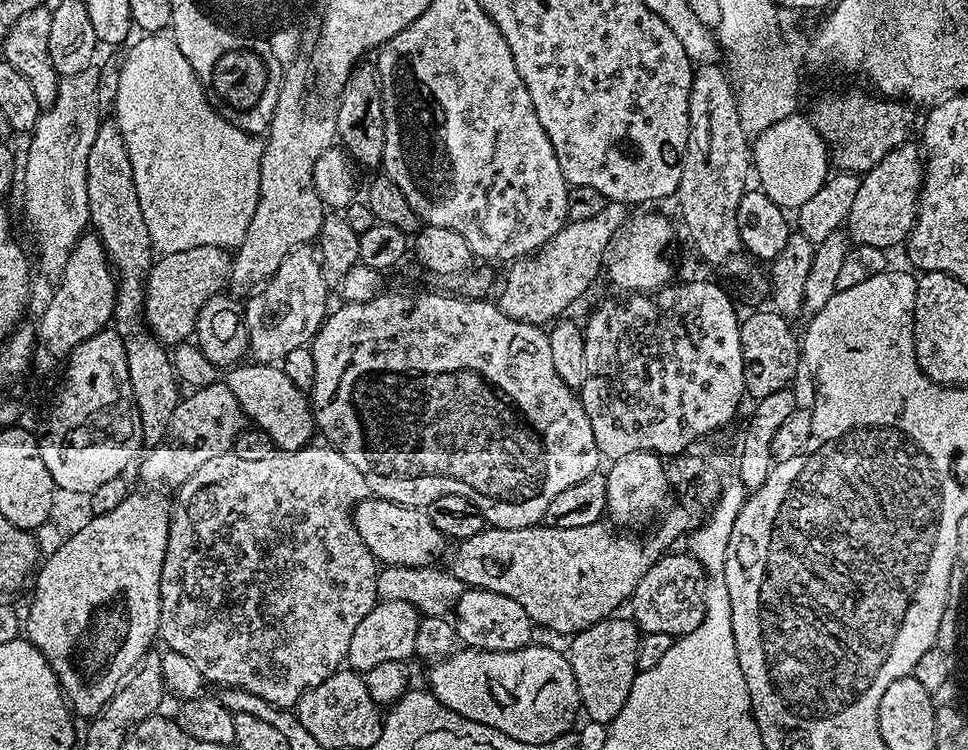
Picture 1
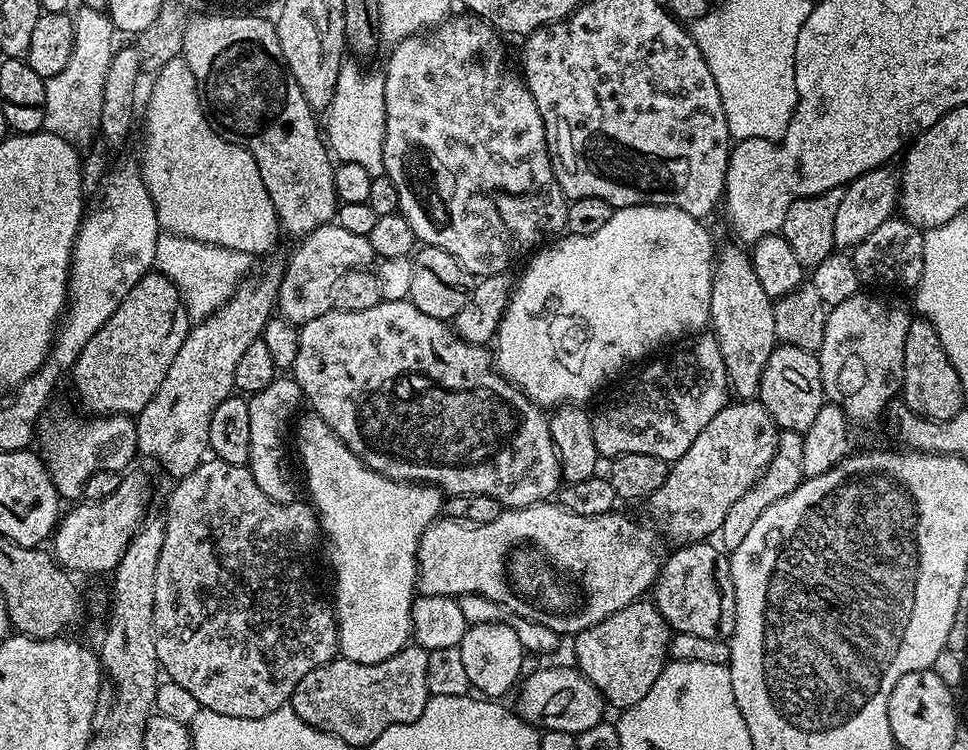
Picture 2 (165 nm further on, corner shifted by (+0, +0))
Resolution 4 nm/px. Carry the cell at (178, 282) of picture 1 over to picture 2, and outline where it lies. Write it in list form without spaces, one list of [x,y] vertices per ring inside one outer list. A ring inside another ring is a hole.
[[[155,270],[143,276],[122,298],[122,306],[110,314],[110,318],[82,346],[82,354],[78,354],[75,364],[70,369],[70,376],[76,383],[76,396],[80,399],[80,404],[85,408],[85,413],[99,416],[128,416],[135,417],[154,398],[158,386],[162,386],[162,378],[166,378],[166,370],[170,370],[170,362],[174,362],[174,354],[182,350],[182,342],[186,342],[188,329],[190,327],[190,317],[184,300],[180,296],[180,291],[161,272]]]

